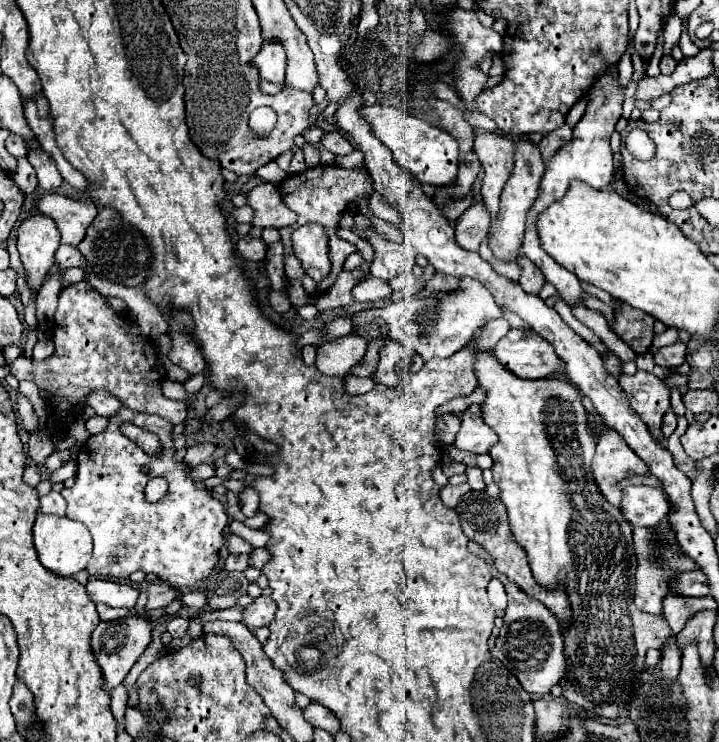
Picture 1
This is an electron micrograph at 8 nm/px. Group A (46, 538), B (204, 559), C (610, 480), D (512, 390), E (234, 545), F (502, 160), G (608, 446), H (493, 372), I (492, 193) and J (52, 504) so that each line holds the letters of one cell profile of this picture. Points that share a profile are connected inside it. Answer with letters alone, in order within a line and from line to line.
A
B
C G
D H
E
F I
J

